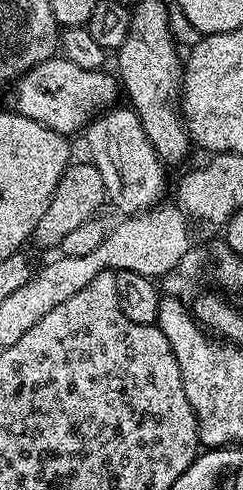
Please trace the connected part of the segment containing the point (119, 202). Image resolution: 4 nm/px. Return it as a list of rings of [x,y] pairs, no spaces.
[[[127,106],[119,107],[95,116],[86,128],[86,136],[88,151],[92,154],[90,161],[98,173],[102,173],[107,202],[113,203],[121,211],[119,214],[127,217],[157,206],[165,198],[168,179],[164,176],[166,165],[158,157],[150,137],[146,137],[146,129],[142,129],[142,121],[136,112]]]

